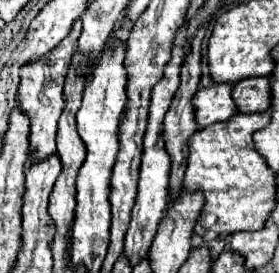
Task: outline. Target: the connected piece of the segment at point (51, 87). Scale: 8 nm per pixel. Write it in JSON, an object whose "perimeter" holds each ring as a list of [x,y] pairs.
{"perimeter":[[[76,19],[68,37],[64,37],[64,41],[60,41],[60,45],[52,49],[48,57],[42,57],[40,61],[28,61],[28,65],[22,65],[20,69],[20,79],[22,79],[18,89],[20,109],[26,111],[30,117],[30,151],[40,159],[56,153],[56,129],[58,129],[56,125],[64,109],[62,87],[64,87],[64,77],[66,77],[72,53],[76,51],[76,41],[80,37],[80,31],[82,31],[82,21]]]}

